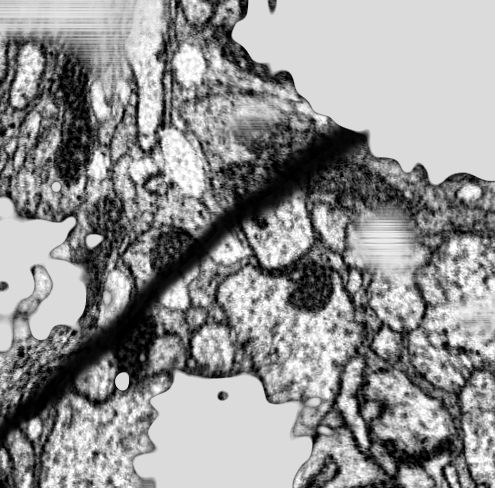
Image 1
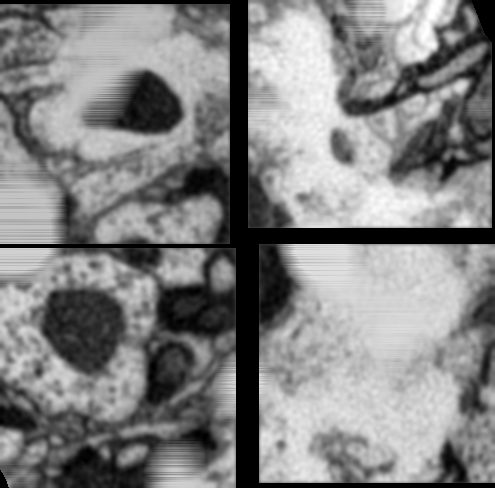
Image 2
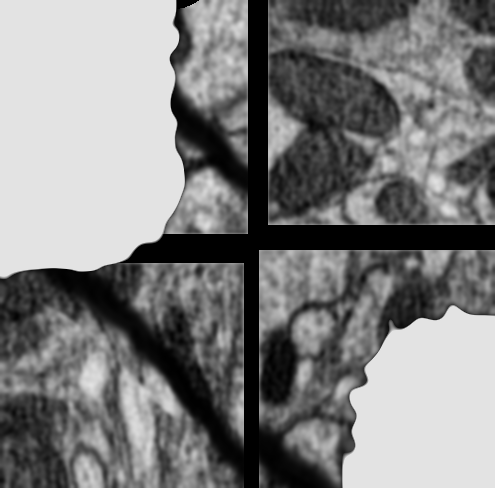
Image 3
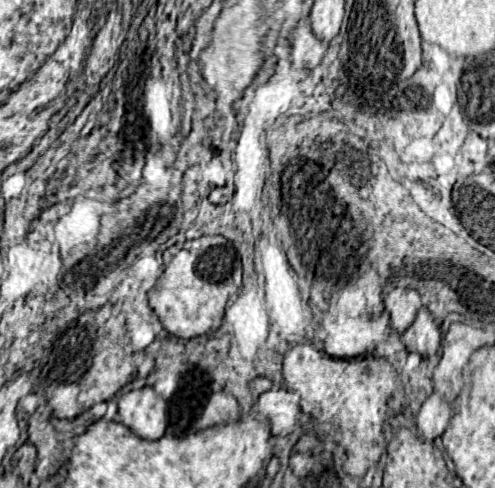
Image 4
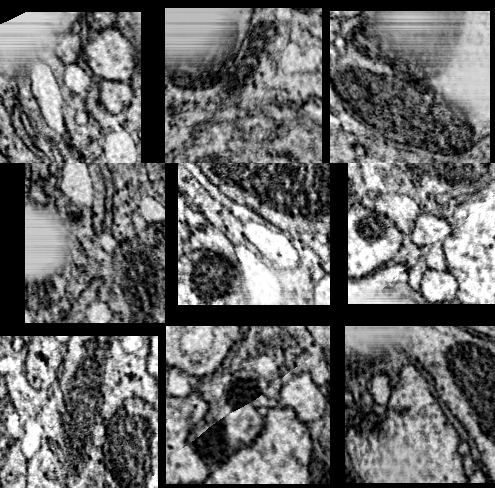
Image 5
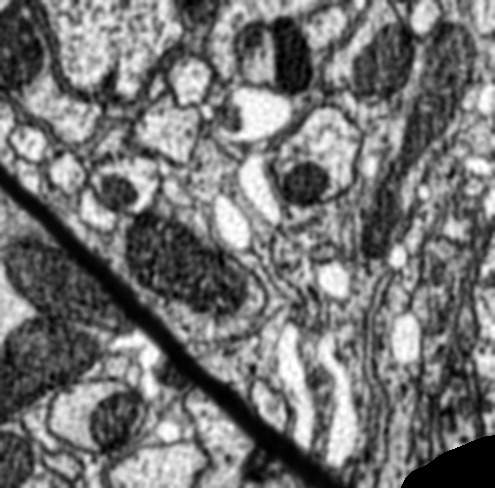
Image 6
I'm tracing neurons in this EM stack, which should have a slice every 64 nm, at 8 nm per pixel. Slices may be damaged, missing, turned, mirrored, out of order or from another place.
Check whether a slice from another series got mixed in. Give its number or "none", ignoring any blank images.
2

